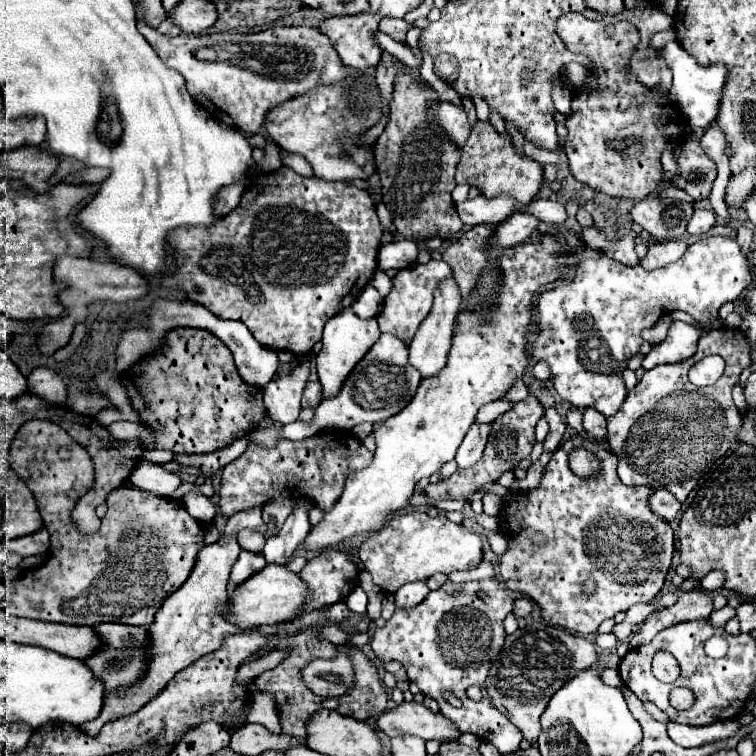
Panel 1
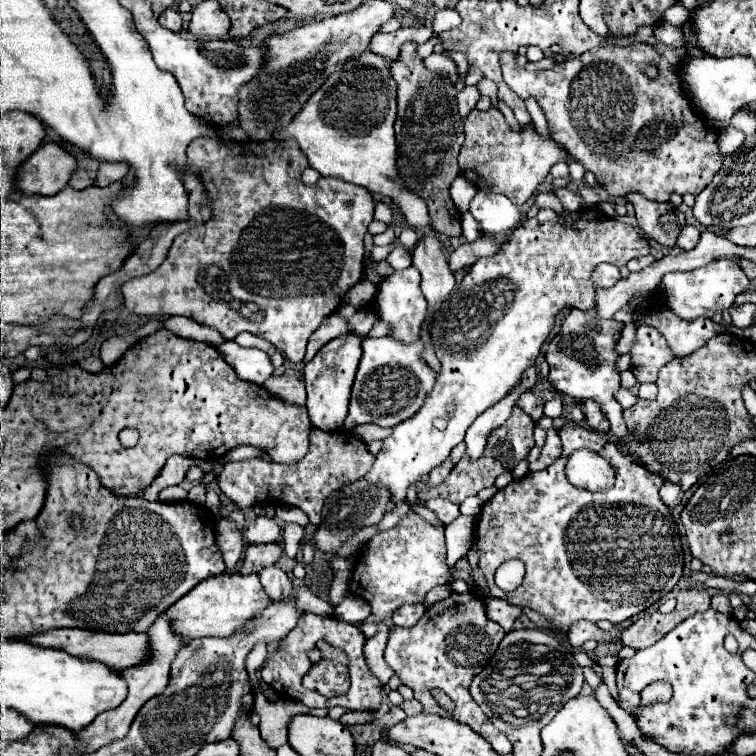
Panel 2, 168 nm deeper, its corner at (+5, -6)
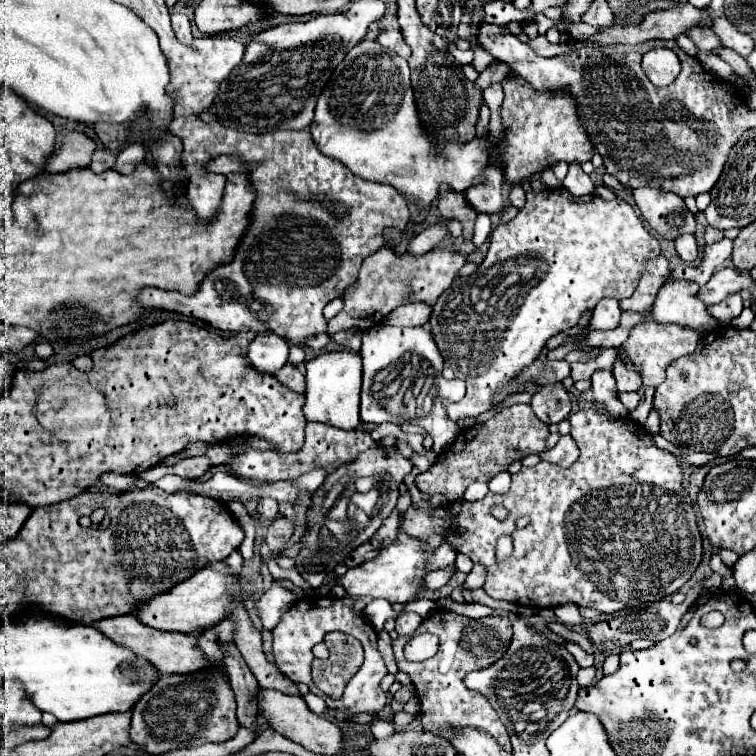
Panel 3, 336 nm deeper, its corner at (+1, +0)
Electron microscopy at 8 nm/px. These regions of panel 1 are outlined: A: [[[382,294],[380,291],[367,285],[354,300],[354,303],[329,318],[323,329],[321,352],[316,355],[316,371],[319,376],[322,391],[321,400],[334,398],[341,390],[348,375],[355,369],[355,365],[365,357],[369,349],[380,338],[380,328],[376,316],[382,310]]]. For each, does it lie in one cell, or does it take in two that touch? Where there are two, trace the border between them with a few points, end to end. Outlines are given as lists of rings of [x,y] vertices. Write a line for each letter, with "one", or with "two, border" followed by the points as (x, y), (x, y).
A: two, border (349, 305), (357, 316), (365, 319), (375, 319)

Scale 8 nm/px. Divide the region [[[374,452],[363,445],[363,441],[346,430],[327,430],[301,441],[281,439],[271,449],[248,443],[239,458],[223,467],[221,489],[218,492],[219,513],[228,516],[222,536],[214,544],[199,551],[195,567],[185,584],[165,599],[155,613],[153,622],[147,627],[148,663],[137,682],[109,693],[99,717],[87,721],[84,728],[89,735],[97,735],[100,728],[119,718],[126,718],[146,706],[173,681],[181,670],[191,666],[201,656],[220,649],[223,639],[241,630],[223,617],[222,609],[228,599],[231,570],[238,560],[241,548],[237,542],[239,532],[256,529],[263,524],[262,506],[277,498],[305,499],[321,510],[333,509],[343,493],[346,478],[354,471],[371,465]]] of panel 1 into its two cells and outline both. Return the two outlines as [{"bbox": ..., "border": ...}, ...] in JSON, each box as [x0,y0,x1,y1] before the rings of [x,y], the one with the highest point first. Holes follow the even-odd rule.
[{"bbox":[217,430,374,516],"border":[[[327,430],[301,441],[281,439],[271,449],[248,443],[239,458],[223,467],[217,507],[224,516],[250,510],[277,498],[305,499],[321,510],[333,509],[343,493],[346,478],[354,471],[371,465],[374,452],[346,430]]]},{"bbox":[86,506,264,735],"border":[[[256,506],[250,510],[229,514],[218,542],[209,544],[199,551],[195,567],[185,584],[165,599],[155,613],[153,622],[147,627],[148,663],[145,671],[142,671],[137,682],[106,695],[99,717],[86,722],[86,733],[97,735],[105,724],[136,714],[142,706],[146,706],[147,702],[157,697],[157,693],[163,691],[181,670],[191,666],[201,656],[220,649],[226,636],[241,633],[237,626],[230,624],[223,617],[222,609],[229,598],[227,588],[231,570],[242,550],[237,542],[239,532],[259,528],[264,522],[261,510],[260,506]]]}]

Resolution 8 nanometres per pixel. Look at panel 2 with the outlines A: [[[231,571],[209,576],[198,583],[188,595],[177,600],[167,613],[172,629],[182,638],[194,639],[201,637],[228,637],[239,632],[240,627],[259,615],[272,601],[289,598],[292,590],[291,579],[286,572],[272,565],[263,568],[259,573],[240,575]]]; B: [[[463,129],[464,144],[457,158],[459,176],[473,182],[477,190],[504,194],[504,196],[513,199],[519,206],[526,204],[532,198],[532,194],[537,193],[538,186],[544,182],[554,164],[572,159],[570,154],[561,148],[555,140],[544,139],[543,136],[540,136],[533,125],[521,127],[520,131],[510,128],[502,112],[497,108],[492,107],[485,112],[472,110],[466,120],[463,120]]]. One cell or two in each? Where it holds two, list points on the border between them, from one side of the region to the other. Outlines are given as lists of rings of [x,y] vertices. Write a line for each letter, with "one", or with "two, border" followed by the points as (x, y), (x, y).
A: two, border (259, 573), (260, 583), (265, 593), (272, 600)
B: one

